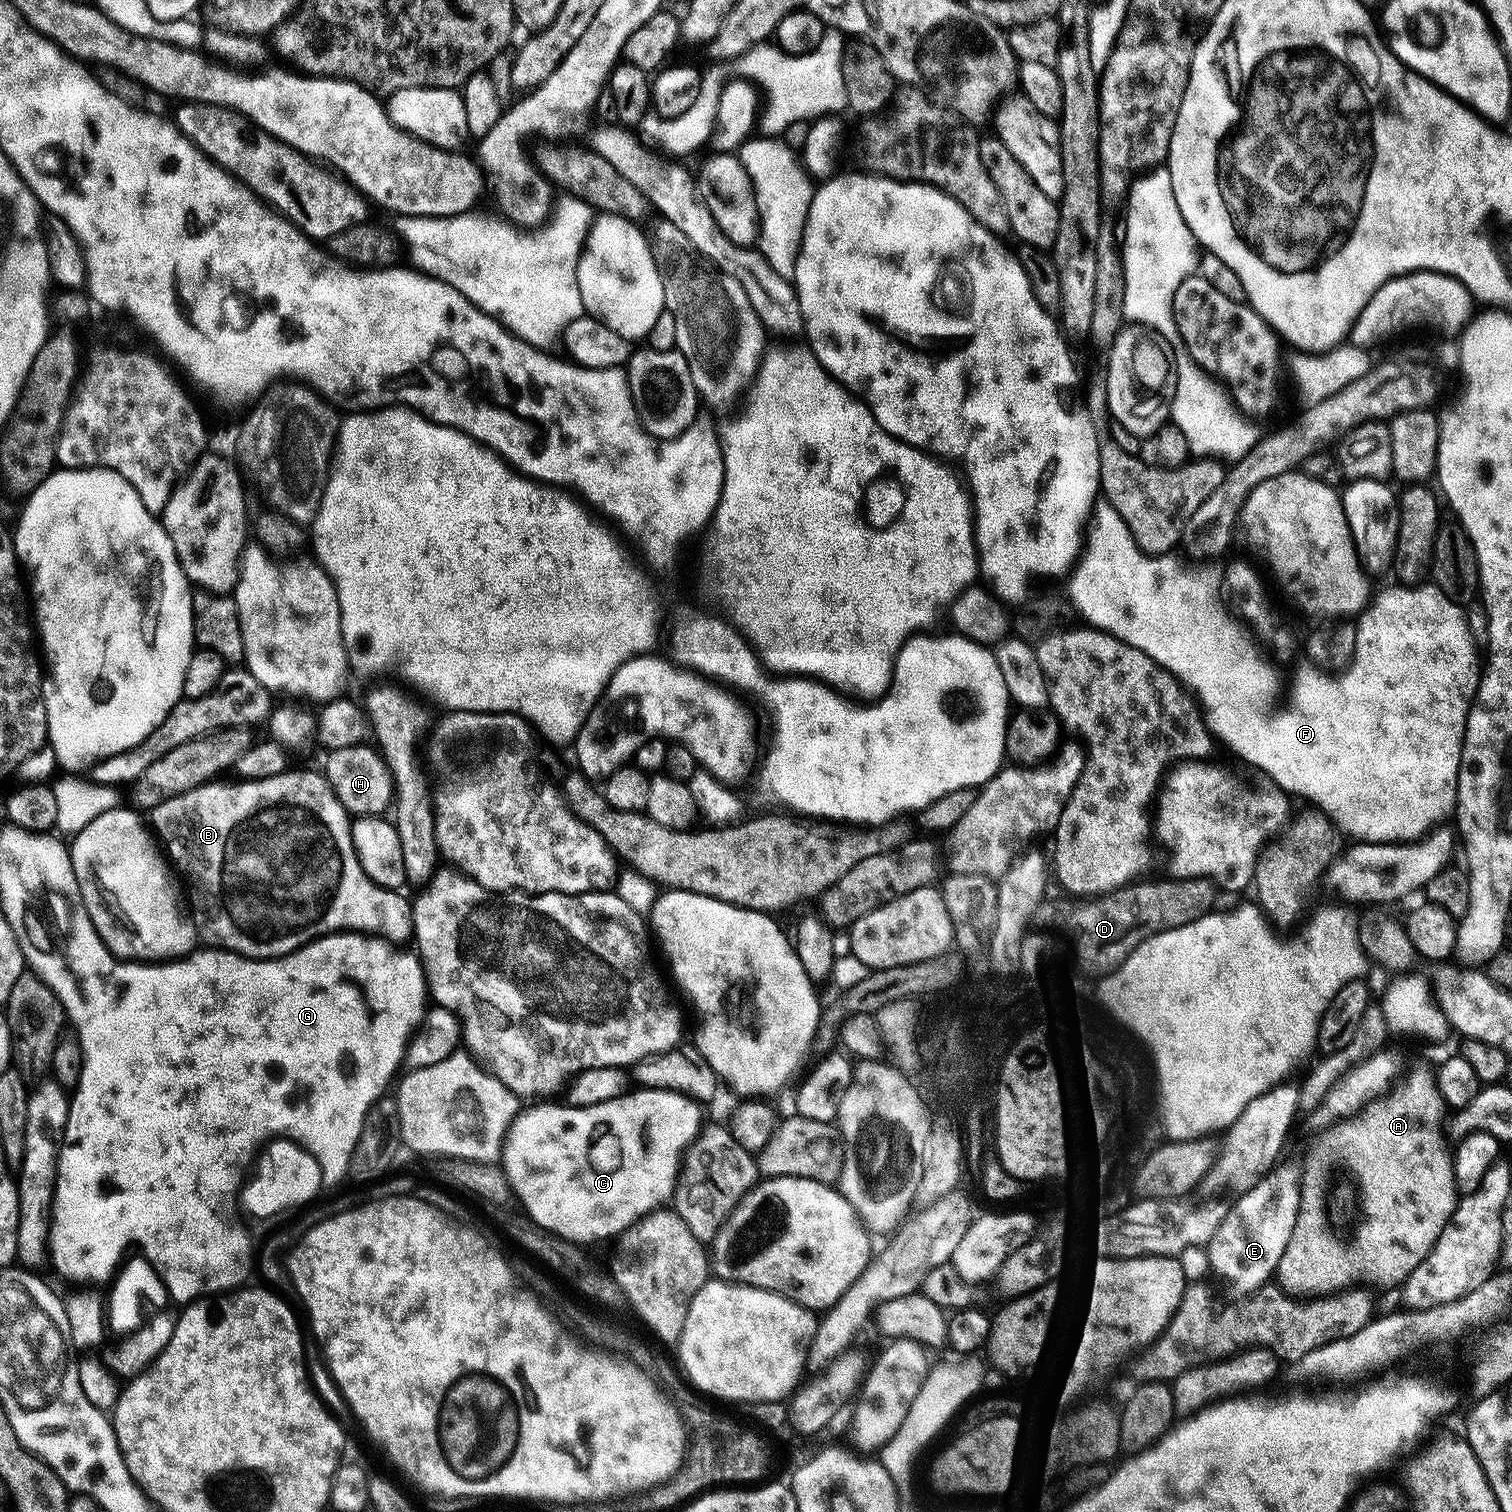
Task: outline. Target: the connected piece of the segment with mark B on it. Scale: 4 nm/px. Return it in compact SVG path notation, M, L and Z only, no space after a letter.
M285 770L274 778L240 780L235 782L236 784L209 782L189 792L178 794L174 798L166 798L156 808L151 809L151 827L154 829L155 835L162 841L169 861L186 885L186 900L190 905L192 921L196 924L197 937L209 948L223 948L225 952L233 952L251 960L273 960L279 956L285 956L298 950L303 944L309 944L311 940L334 932L358 932L378 936L397 946L403 945L403 940L411 941L413 939L412 905L409 897L404 897L403 891L383 888L370 878L366 878L366 870L362 870L362 866L358 862L358 854L354 850L352 820L342 806L342 802L338 802L334 790L328 784L328 779L319 771L292 771Z

